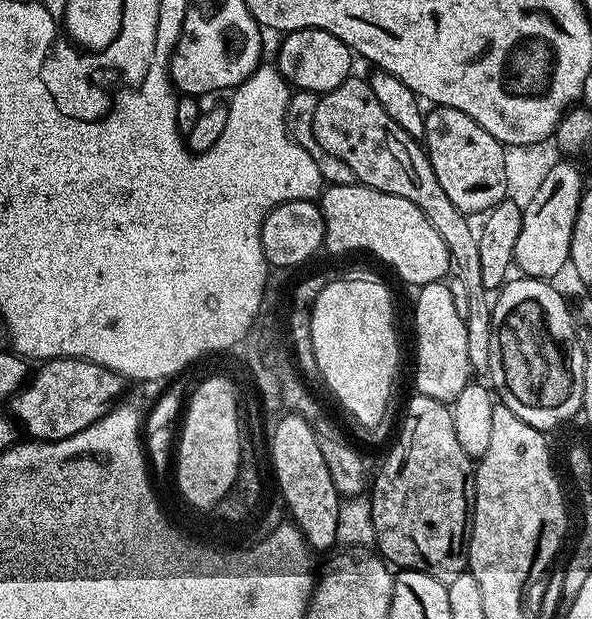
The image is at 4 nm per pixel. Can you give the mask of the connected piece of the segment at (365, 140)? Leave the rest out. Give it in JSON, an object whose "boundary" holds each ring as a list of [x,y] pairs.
{"boundary":[[[349,76],[345,82],[338,84],[338,88],[320,95],[318,108],[314,108],[314,136],[318,136],[318,144],[322,144],[330,156],[338,156],[342,164],[348,165],[359,185],[410,200],[410,204],[418,207],[426,220],[434,224],[438,236],[446,240],[446,248],[452,254],[455,277],[466,284],[466,296],[470,296],[470,308],[466,315],[466,356],[477,375],[487,375],[493,303],[482,284],[477,231],[468,223],[471,222],[469,215],[454,208],[446,192],[442,192],[442,184],[438,184],[434,176],[434,168],[424,146],[386,114],[371,90],[370,82],[356,77]]]}

